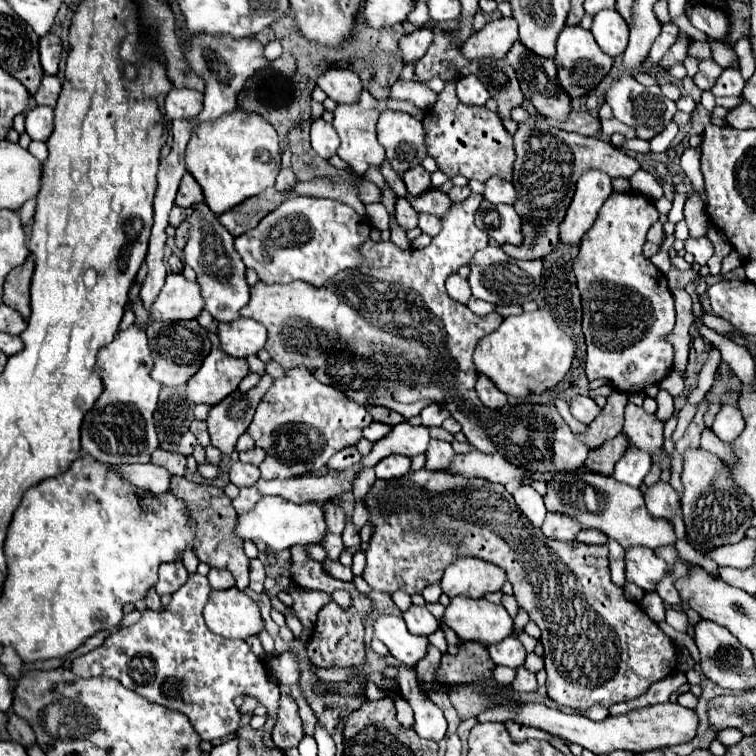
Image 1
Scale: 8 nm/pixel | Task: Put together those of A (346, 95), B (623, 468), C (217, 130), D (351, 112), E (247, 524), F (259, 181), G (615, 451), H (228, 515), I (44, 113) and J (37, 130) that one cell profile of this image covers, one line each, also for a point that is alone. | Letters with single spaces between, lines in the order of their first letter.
A
B
C F
D
E
G
H
I J

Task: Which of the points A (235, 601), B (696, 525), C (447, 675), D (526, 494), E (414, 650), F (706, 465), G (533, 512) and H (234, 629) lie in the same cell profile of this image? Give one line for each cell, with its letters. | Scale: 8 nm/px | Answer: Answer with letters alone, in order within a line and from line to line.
A H
B F
C
D G
E

